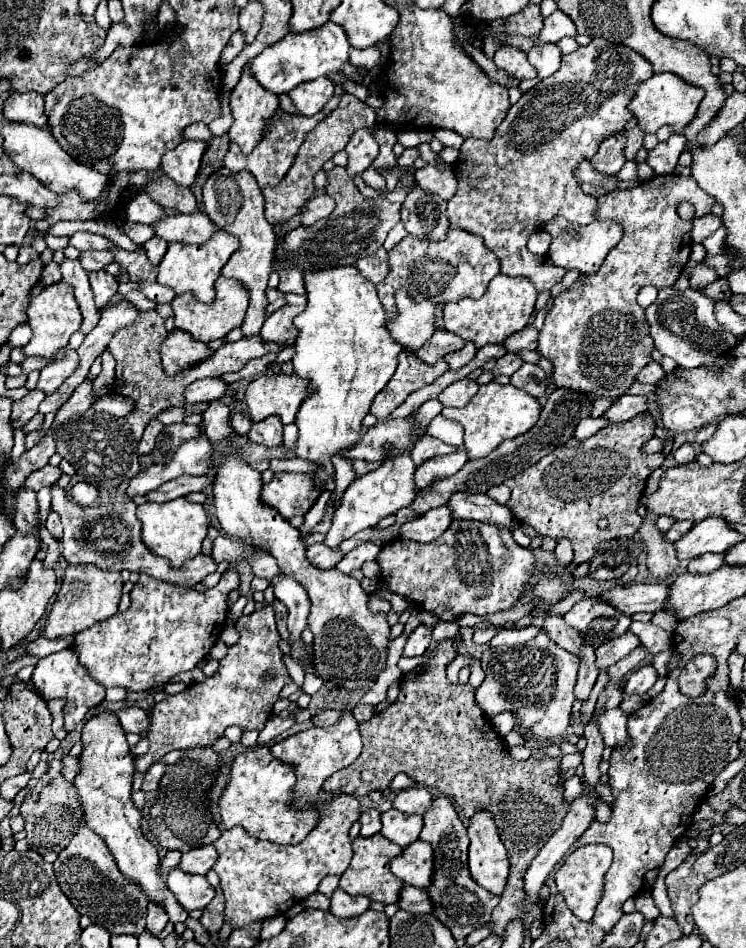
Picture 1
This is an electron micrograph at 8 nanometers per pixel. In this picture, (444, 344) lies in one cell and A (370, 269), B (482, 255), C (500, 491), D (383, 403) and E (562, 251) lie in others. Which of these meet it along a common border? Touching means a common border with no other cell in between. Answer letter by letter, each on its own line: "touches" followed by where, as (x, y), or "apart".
A: apart
B: apart
C: apart
D: touches (425, 362)
E: apart

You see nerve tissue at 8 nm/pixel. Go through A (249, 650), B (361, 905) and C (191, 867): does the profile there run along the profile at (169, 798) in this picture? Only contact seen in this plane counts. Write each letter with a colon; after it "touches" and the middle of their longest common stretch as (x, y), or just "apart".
A: touches (199, 746)
B: apart
C: touches (197, 847)

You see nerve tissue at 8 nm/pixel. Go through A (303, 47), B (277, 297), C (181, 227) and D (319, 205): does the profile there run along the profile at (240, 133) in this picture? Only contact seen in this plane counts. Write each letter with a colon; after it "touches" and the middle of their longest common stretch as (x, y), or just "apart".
A: touches (259, 82)
B: apart
C: apart
D: apart

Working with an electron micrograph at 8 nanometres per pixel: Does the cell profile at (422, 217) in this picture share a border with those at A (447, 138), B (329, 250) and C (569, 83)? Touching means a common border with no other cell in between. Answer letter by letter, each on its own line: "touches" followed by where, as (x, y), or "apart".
A: apart
B: touches (402, 203)
C: touches (446, 215)

